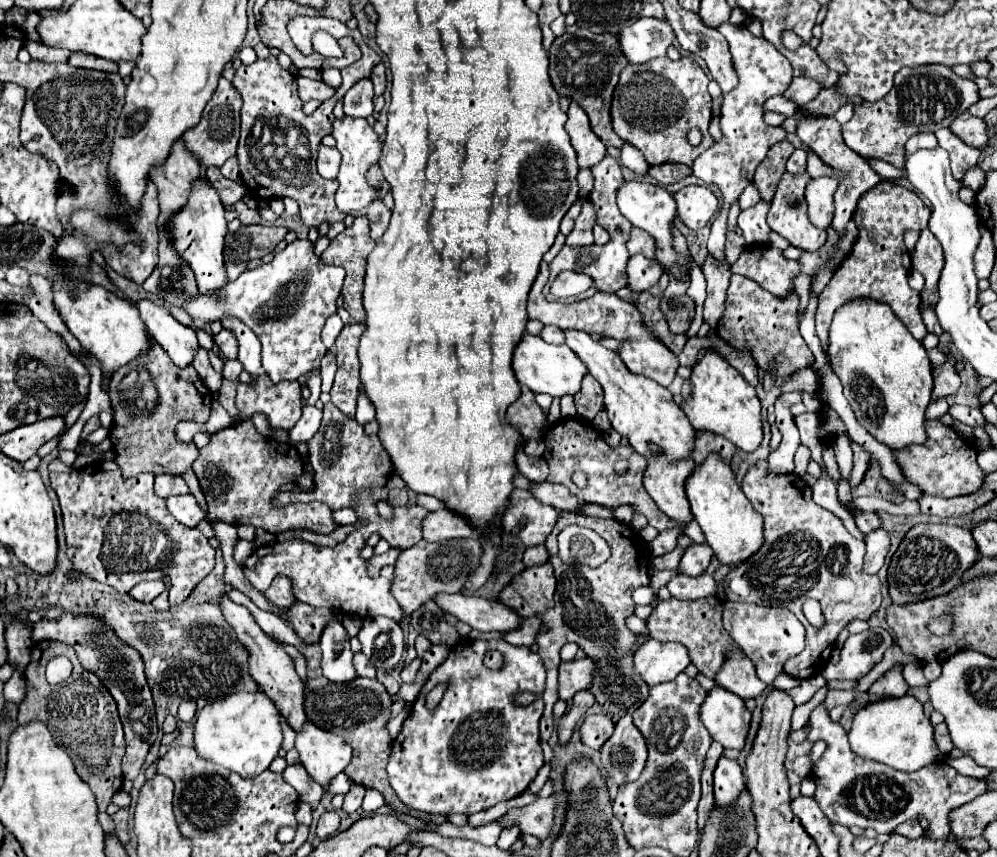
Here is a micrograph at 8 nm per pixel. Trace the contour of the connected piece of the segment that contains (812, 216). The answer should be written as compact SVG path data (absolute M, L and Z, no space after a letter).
M829 176L811 178L811 182L805 188L805 198L809 204L809 220L819 228L829 228L833 220L833 194L837 188L837 180Z

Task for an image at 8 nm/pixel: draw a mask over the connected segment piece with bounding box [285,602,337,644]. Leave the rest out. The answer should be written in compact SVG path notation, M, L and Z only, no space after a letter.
M293 602L291 608L287 608L285 620L295 628L295 634L305 644L317 644L323 624L327 624L327 620L337 620L337 616L329 608L311 608L309 604Z

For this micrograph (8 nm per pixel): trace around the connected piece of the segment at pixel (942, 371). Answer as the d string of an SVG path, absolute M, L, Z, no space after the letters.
M948 350L946 363L933 368L934 388L931 395L931 401L938 397L946 397L956 393L961 385L958 373L955 371L956 358Z

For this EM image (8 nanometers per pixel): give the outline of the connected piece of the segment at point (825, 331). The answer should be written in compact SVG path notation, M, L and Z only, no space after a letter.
M889 180L879 184L879 188L873 188L871 192L867 192L867 196L861 196L861 200L853 212L853 220L859 226L857 242L855 242L853 250L847 254L847 258L843 260L843 264L835 270L827 288L819 294L815 322L817 322L817 336L819 336L825 352L829 346L829 326L831 326L835 310L853 300L861 300L861 298L889 304L893 314L907 326L907 330L917 340L925 338L927 328L925 328L921 312L919 312L921 296L919 296L919 292L911 290L907 284L911 256L903 244L903 234L907 230L927 228L929 214L931 214L929 208L923 204L923 200L915 192L903 188L895 182L889 182Z

